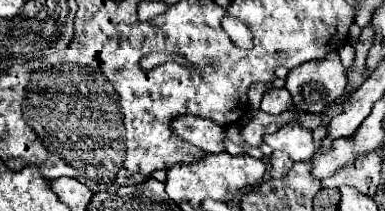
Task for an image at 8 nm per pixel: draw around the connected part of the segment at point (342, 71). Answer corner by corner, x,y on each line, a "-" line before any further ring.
335,51
325,59
303,63
287,75
287,91
295,107
309,113
321,113
345,91
345,85
347,69
341,65

